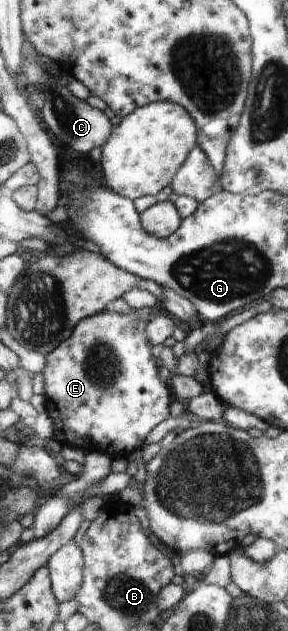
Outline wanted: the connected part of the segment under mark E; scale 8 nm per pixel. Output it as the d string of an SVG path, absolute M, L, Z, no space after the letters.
M105 310L103 312L94 314L93 316L81 319L72 330L70 337L67 340L61 342L55 350L46 354L46 364L42 371L42 377L44 378L43 395L45 397L46 413L51 422L53 422L53 438L57 440L62 446L71 446L80 448L83 452L101 452L108 454L113 459L126 458L130 452L137 450L137 448L143 448L145 436L163 420L169 418L169 405L174 401L171 395L174 393L170 389L170 385L159 379L159 373L157 373L158 361L153 357L151 353L152 344L149 342L149 335L145 332L145 326L149 319L145 317L141 318L135 311L129 314L119 314L115 311Z

